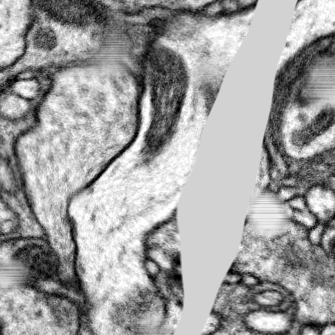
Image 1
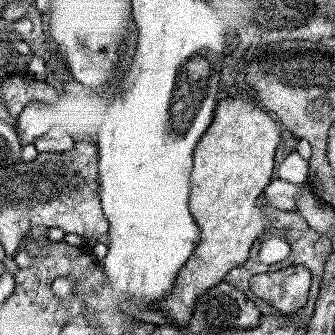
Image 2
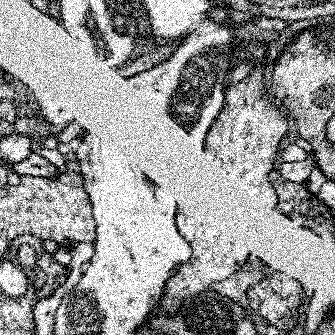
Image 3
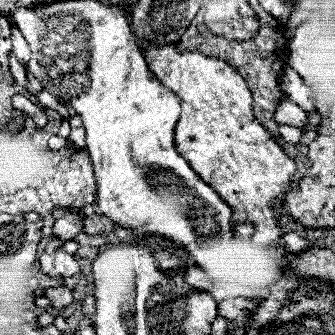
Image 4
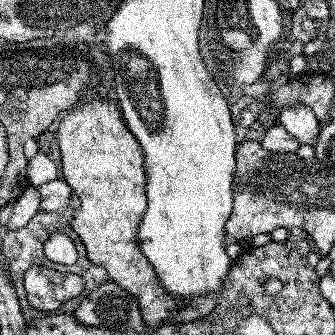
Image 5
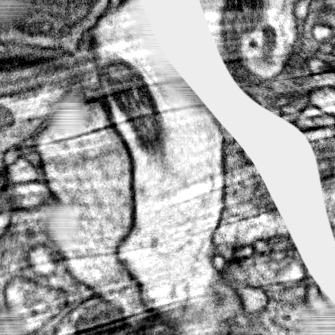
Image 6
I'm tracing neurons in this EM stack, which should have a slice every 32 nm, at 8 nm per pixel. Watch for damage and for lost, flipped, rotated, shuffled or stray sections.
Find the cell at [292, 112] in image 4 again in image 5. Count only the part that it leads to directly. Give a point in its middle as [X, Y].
[55, 196]

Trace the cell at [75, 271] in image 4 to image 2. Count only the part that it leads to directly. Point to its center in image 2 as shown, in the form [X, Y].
[36, 120]

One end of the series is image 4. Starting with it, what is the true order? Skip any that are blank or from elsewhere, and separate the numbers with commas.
4, 3, 1, 6, 2, 5

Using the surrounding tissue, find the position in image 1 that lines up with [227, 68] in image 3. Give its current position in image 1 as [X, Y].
[148, 68]

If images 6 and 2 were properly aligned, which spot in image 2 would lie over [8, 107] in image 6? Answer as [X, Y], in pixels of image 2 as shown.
[310, 97]

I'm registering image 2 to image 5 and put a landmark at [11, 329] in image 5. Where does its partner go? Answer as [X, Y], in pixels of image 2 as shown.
[323, 329]

